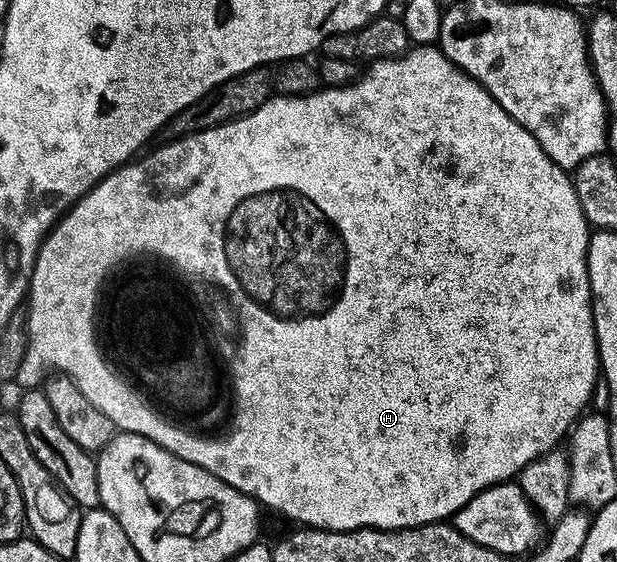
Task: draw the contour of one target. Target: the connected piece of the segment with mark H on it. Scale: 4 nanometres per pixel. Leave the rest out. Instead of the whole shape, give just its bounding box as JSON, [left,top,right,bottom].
[16,46,601,531]

